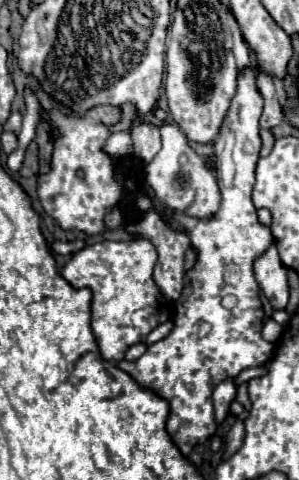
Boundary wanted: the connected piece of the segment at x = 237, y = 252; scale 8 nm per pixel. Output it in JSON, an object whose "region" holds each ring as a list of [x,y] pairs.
{"region":[[[242,67],[238,75],[236,95],[222,121],[220,133],[214,141],[218,187],[222,193],[222,203],[220,203],[220,209],[212,217],[198,221],[196,227],[190,231],[190,241],[196,251],[196,265],[184,275],[184,289],[182,289],[180,299],[176,301],[174,327],[168,337],[150,345],[148,351],[138,361],[122,359],[118,363],[118,367],[126,371],[142,389],[152,389],[158,397],[168,401],[170,415],[166,421],[166,431],[172,443],[182,453],[182,457],[190,455],[190,451],[194,449],[194,443],[206,441],[216,431],[214,405],[212,405],[214,387],[220,381],[238,375],[242,369],[266,363],[274,355],[274,345],[262,339],[264,311],[262,311],[262,301],[260,301],[260,285],[256,283],[254,273],[252,273],[254,261],[260,255],[264,255],[268,247],[274,243],[270,229],[258,223],[258,215],[250,197],[252,187],[254,187],[256,163],[260,157],[260,145],[262,145],[262,139],[260,139],[262,109],[264,109],[264,97],[256,85],[256,71],[254,67]]]}

